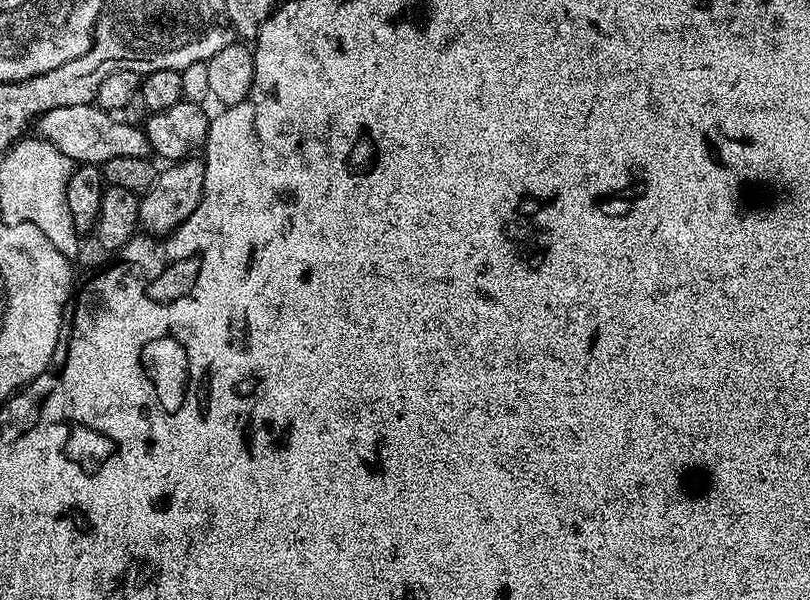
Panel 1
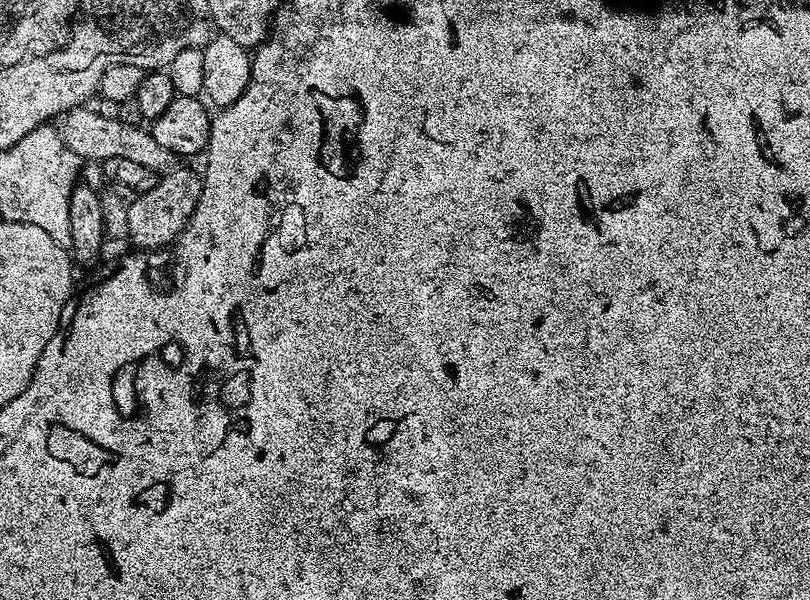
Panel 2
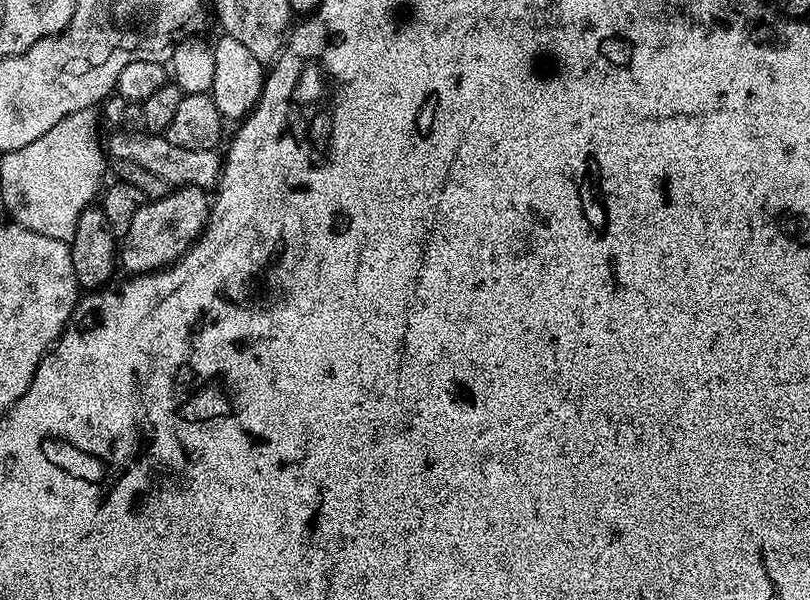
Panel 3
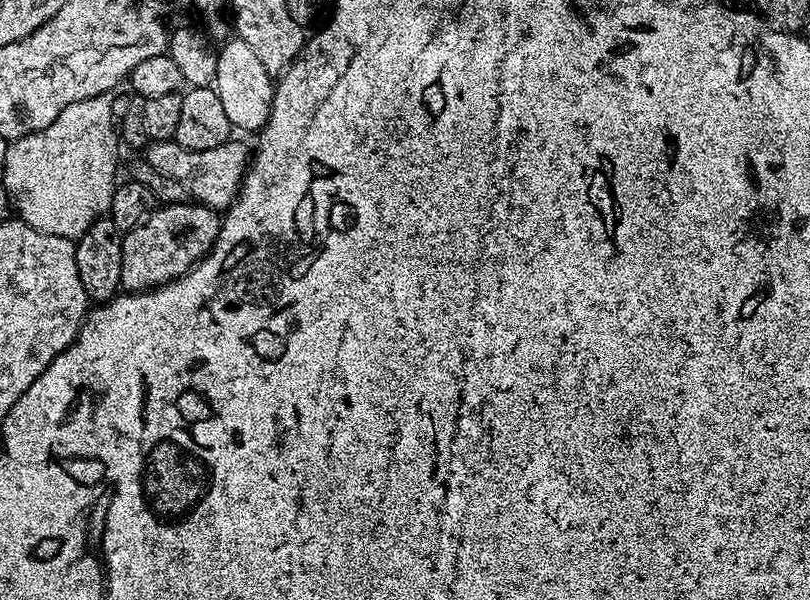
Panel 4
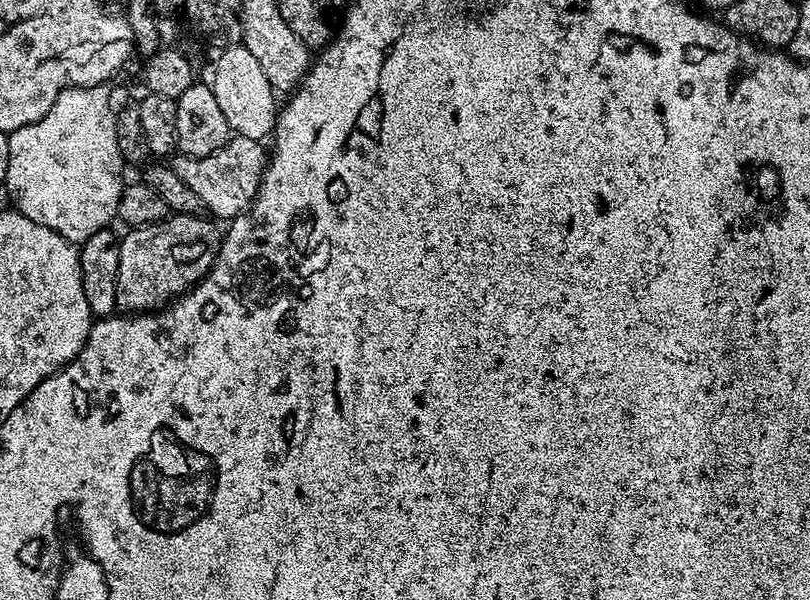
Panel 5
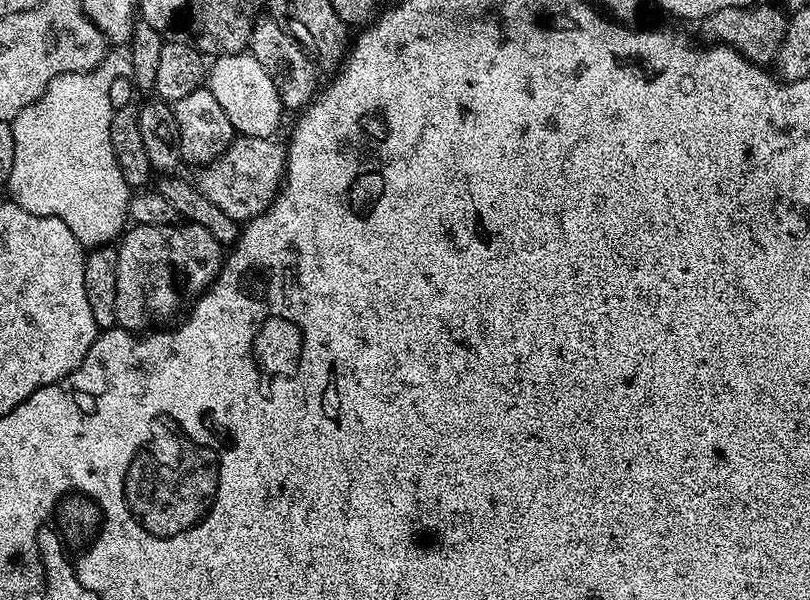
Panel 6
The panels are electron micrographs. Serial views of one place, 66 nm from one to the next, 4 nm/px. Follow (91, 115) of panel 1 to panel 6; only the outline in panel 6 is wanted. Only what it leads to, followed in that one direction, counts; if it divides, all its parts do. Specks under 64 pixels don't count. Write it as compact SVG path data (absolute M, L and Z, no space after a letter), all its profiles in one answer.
M237 135L222 155L197 171L200 173L194 176L196 187L202 190L202 194L206 194L206 198L210 198L210 202L214 202L214 206L218 206L218 210L230 214L230 218L234 218L237 222L247 222L253 220L255 216L263 215L275 202L284 183L284 174L288 171L288 150L278 141L279 139L270 136Z

